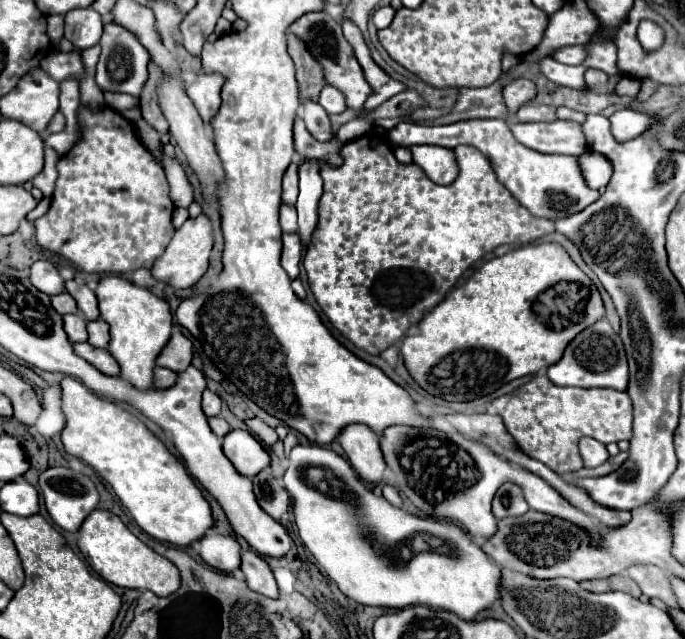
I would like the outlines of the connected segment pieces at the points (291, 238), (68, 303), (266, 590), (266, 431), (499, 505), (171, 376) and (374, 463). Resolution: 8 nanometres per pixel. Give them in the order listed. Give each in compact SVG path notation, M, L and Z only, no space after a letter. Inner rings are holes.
M283 234L283 256L281 266L291 278L299 276L299 264L303 258L303 244L297 234Z
M63 292L63 294L57 294L57 296L51 296L51 304L53 308L63 316L63 314L75 314L77 312L77 304L75 300L71 298L71 294Z
M245 550L241 554L241 570L245 574L245 582L253 592L259 592L267 598L277 598L277 582L273 578L273 572L269 564L253 550Z
M249 418L249 420L245 420L245 424L247 424L247 430L251 434L255 434L265 446L271 446L273 442L277 442L277 432L271 426L267 426L263 420Z
M505 482L499 488L499 494L493 498L493 514L495 518L507 518L507 516L523 516L529 510L529 504L523 498L523 490L517 484Z
M155 368L155 388L171 388L177 380L177 372L171 372L167 368Z
M351 424L339 434L339 444L345 450L357 476L365 482L381 482L387 470L379 450L379 438L363 424Z

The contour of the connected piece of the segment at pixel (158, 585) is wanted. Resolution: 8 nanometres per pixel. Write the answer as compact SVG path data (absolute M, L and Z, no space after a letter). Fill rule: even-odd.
M93 510L91 518L83 522L79 528L77 546L89 566L107 582L121 588L143 588L151 590L157 596L169 596L179 588L179 570L173 562L153 552L147 544L143 544L137 536L129 532L129 528L109 510Z

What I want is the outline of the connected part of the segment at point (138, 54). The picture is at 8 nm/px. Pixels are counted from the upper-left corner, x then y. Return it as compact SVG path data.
M107 22L101 38L101 58L97 64L97 74L95 82L101 90L107 92L125 92L131 96L141 96L143 84L147 80L147 62L149 62L149 52L143 48L143 44L137 40L133 32L123 28L117 22Z

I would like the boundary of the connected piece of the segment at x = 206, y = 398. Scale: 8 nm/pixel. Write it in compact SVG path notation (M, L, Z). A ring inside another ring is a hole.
M205 390L203 392L203 412L205 412L205 416L219 416L219 410L221 410L221 398L215 392Z

